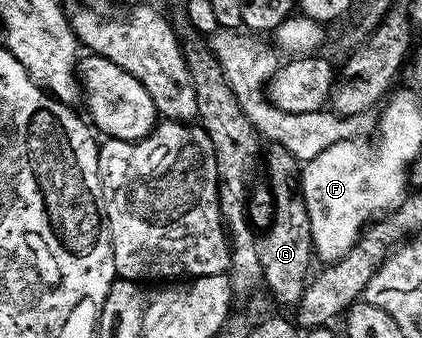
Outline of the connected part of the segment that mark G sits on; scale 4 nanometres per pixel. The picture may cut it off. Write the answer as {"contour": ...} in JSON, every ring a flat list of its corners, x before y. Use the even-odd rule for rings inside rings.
{"contour":[[275,144,265,150,264,169,265,165,270,193,274,196,274,222,266,234,258,237,262,280,280,304,294,307,311,280,310,257,312,261,315,256,310,220,302,194,302,170,299,161,288,150]]}

